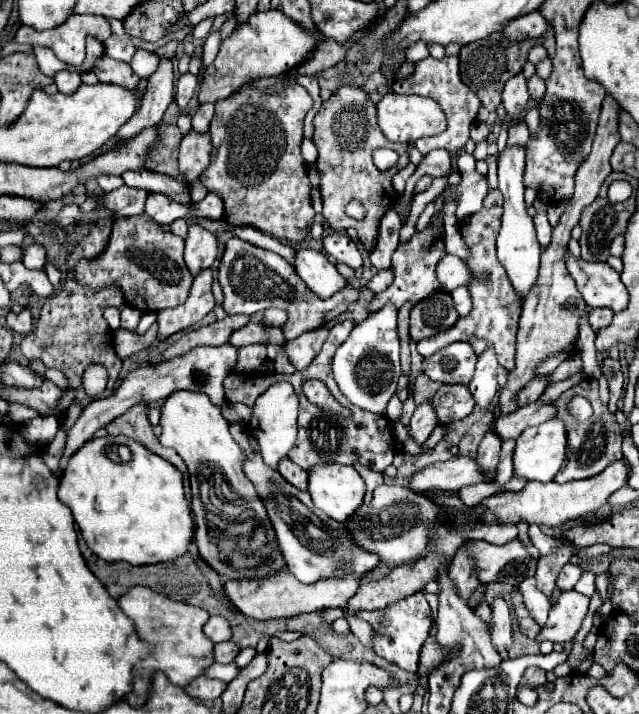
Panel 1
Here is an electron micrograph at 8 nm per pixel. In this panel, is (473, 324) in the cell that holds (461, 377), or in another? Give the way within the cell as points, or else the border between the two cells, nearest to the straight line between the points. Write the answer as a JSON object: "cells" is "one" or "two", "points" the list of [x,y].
{"cells":"two","points":[[424,357],[432,356],[441,348],[445,348],[445,346],[458,341],[468,342],[478,357]]}

